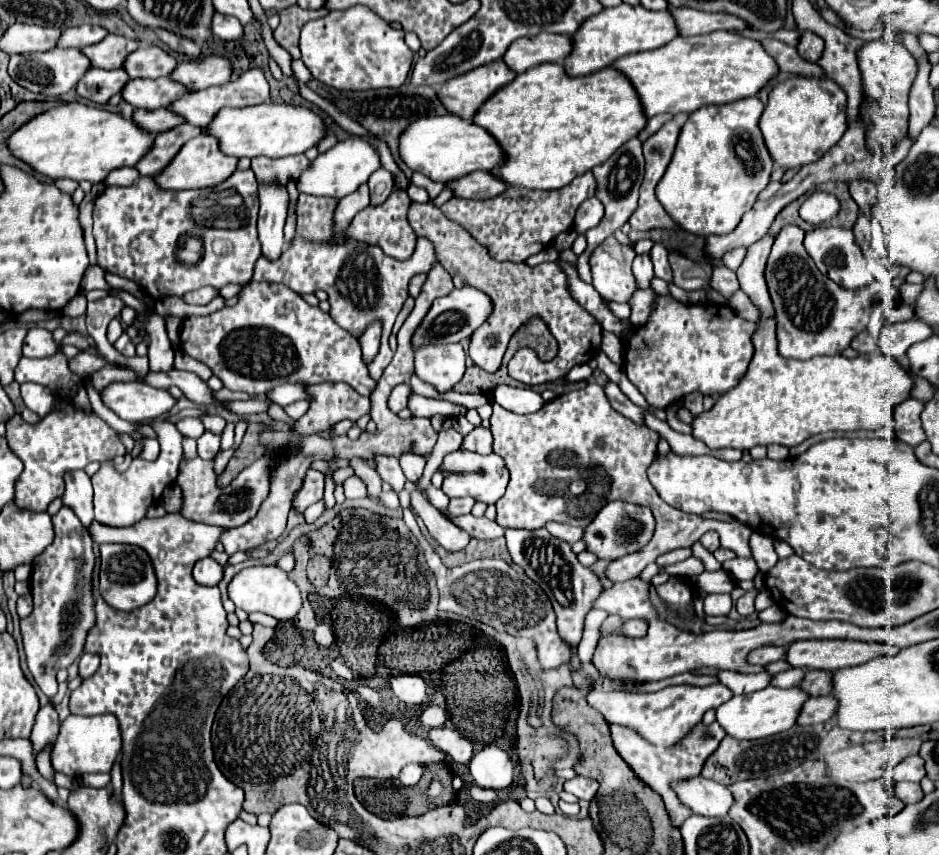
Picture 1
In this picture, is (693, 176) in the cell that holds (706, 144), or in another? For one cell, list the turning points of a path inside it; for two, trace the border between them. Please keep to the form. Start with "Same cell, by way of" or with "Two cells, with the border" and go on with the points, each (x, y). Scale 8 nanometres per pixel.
Same cell, by way of (690, 168)

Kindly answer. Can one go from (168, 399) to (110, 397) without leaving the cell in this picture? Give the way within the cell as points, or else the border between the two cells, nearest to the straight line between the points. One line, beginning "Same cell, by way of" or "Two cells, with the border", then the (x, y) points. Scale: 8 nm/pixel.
Same cell, by way of (146, 405), (128, 392)

